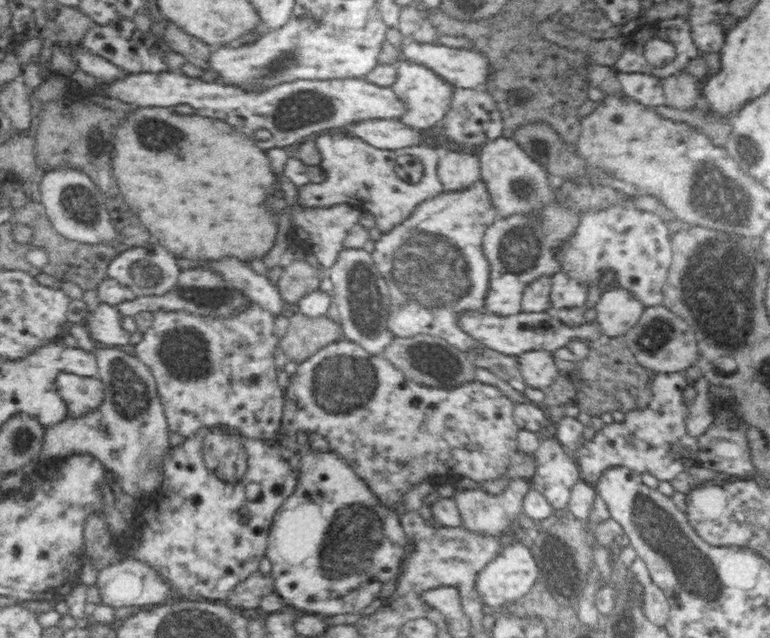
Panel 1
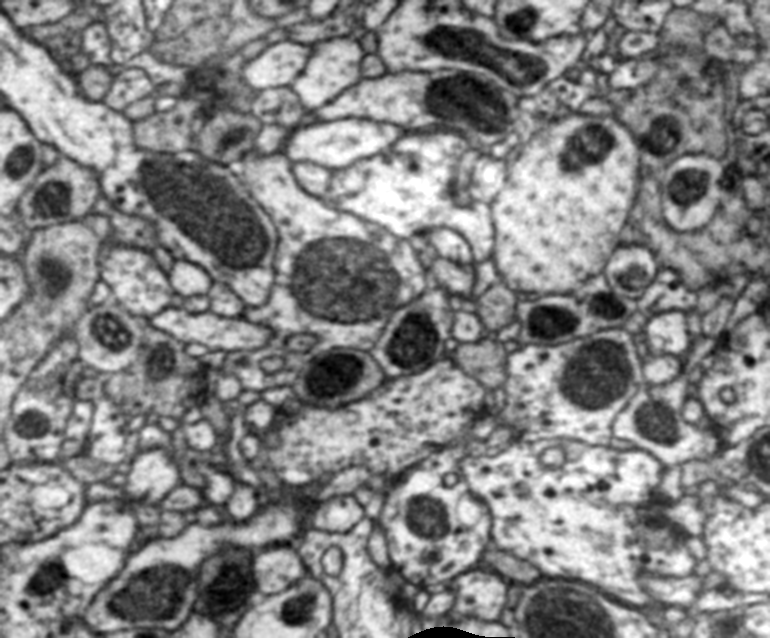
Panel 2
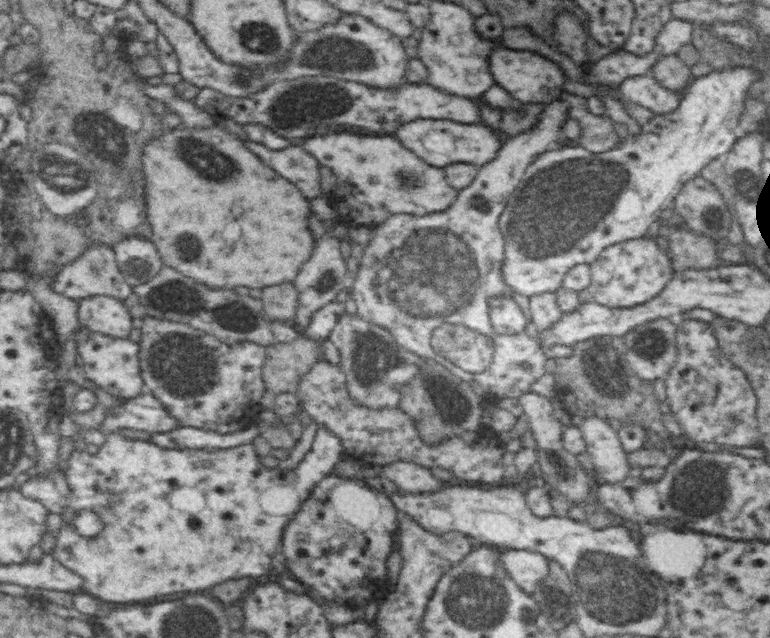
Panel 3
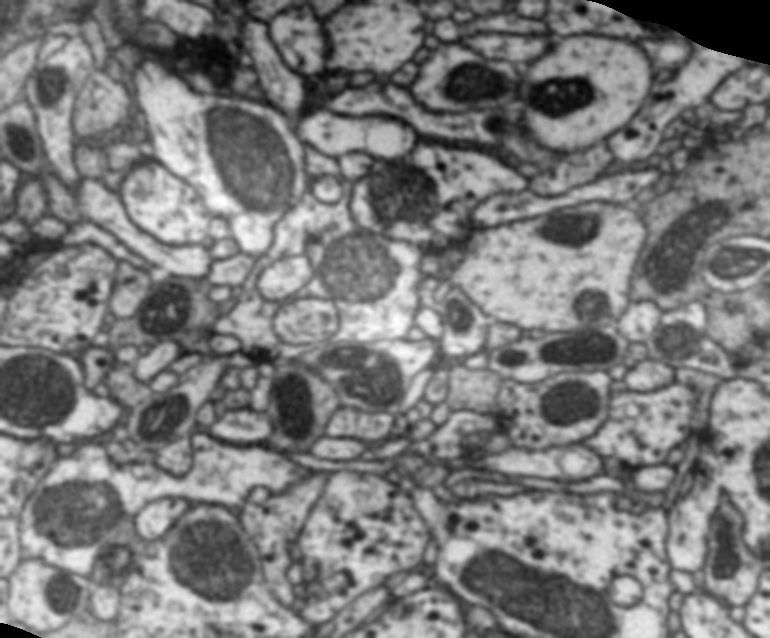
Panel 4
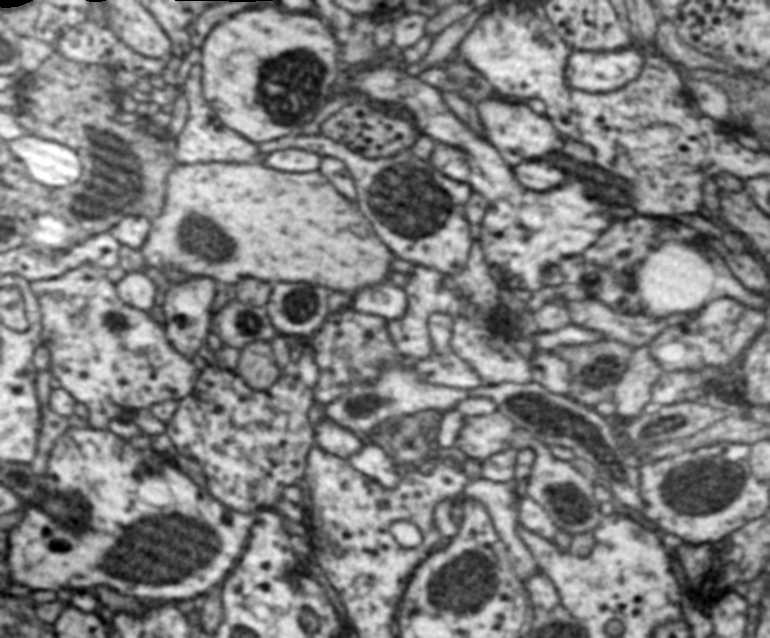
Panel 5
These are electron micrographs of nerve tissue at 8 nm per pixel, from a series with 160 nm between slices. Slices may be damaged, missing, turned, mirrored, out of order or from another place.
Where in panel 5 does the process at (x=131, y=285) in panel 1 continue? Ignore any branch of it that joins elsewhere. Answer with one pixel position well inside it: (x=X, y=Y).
(x=133, y=231)

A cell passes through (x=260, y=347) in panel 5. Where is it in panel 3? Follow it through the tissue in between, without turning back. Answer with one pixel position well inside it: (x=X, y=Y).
(x=285, y=365)

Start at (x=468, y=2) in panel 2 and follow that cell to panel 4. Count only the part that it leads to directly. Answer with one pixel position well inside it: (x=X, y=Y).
(x=496, y=45)

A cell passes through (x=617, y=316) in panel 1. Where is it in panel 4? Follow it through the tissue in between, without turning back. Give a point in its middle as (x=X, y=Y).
(x=160, y=204)

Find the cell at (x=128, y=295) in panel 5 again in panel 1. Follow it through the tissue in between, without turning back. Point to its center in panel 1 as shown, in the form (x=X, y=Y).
(x=106, y=324)

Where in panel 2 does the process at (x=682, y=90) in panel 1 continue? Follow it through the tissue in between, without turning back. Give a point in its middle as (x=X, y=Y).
(x=94, y=81)

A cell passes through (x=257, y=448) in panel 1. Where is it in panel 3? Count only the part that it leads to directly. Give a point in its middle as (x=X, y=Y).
(x=181, y=521)

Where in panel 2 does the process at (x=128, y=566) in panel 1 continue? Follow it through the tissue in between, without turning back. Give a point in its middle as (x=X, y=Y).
(x=680, y=593)

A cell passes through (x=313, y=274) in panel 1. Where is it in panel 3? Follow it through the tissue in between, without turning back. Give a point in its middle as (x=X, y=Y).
(x=280, y=304)

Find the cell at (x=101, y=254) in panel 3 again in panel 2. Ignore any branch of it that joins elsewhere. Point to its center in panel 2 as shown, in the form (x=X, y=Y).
(x=668, y=291)

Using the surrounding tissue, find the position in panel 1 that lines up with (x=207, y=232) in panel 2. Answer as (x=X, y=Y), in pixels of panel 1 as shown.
(x=557, y=234)

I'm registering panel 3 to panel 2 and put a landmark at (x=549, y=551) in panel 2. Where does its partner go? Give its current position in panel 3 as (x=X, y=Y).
(x=213, y=562)

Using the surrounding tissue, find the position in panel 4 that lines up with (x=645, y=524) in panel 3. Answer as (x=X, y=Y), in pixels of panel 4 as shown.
(x=72, y=440)

